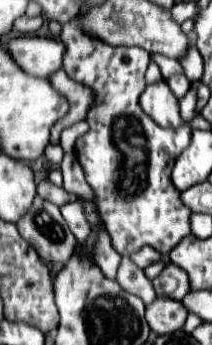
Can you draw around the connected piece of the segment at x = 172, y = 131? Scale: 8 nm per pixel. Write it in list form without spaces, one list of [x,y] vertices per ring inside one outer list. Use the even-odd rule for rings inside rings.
[[[78,18],[62,26],[60,38],[66,44],[66,74],[90,86],[98,100],[86,118],[90,130],[76,140],[74,150],[86,182],[96,194],[98,212],[112,238],[112,246],[120,256],[128,256],[146,244],[168,256],[190,234],[190,210],[182,206],[170,172],[178,154],[190,146],[192,128],[188,124],[162,128],[138,106],[138,96],[144,90],[144,72],[150,62],[146,50],[106,46],[84,34]]]

